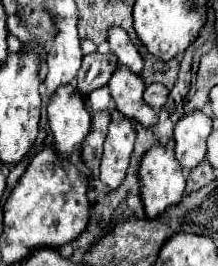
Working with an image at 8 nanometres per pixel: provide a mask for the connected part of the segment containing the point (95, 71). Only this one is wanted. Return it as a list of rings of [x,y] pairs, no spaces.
[[[99,52],[83,56],[83,64],[77,74],[77,86],[83,94],[89,94],[91,90],[97,90],[109,82],[111,74],[119,66],[117,58],[115,58],[115,66],[113,66],[109,56],[111,54],[99,54]]]

